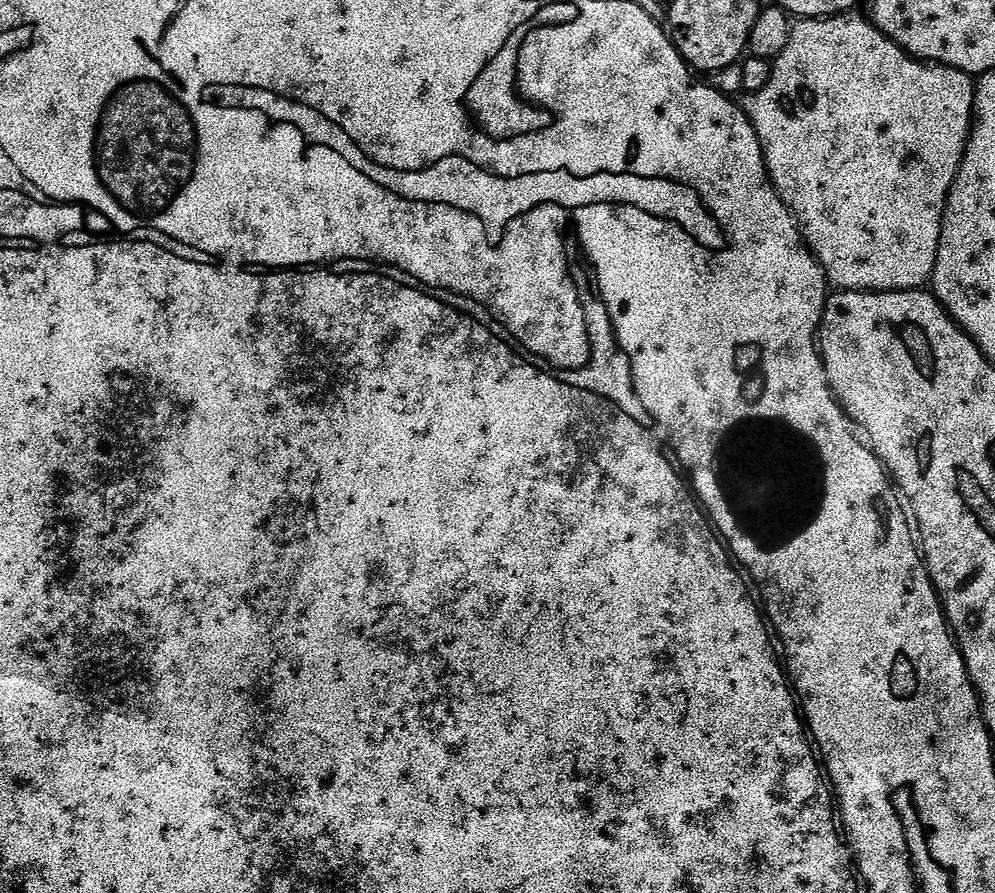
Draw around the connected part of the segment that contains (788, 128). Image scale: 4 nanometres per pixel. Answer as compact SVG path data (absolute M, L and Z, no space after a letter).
M856 14L797 19L792 25L786 50L782 50L782 54L772 64L770 82L766 82L762 90L751 93L747 97L748 101L743 101L742 107L760 139L768 178L777 194L784 199L786 207L796 217L800 231L804 233L804 243L816 255L824 275L828 277L829 285L845 292L915 292L931 281L932 272L936 268L948 195L968 145L968 134L972 130L972 117L976 111L976 86L969 73L960 72L957 68L913 60L890 37L878 31L871 19L863 19L859 20Z

